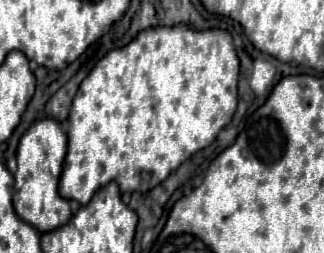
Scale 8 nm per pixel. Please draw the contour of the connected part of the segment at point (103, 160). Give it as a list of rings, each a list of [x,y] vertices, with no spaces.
[[[189,23],[173,27],[149,27],[121,49],[103,55],[79,85],[69,111],[69,145],[59,179],[59,193],[77,199],[81,205],[91,201],[99,185],[117,181],[121,193],[149,191],[171,171],[199,149],[213,143],[217,133],[231,121],[237,107],[239,59],[233,37],[223,29],[195,29]]]

